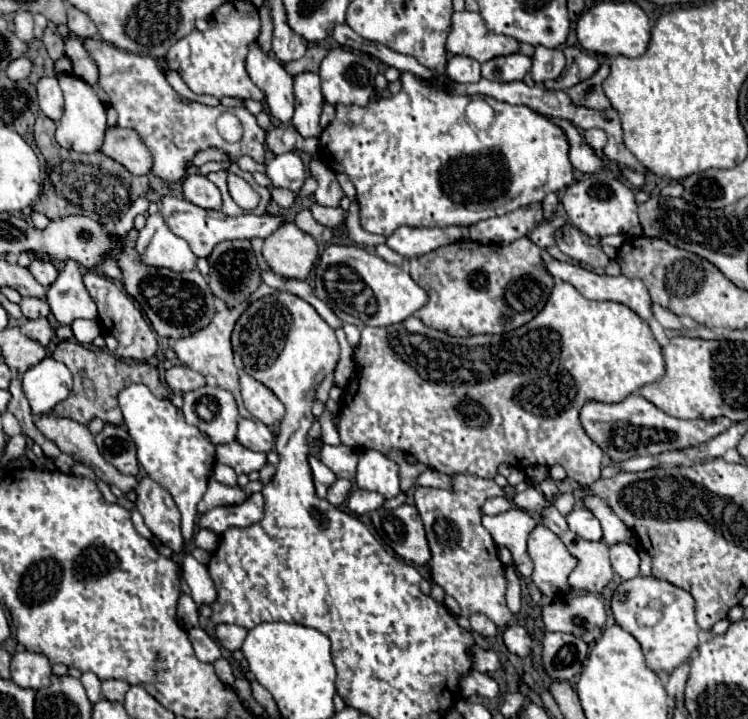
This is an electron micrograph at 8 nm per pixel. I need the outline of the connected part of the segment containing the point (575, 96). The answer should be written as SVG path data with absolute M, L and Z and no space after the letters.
M604 60L600 64L600 68L596 70L596 74L592 74L592 78L572 86L568 90L568 96L572 98L574 104L580 104L580 106L588 106L588 108L594 108L594 110L604 110L610 106L606 94L602 92L602 82L606 80L610 72L610 66L608 66L608 60Z

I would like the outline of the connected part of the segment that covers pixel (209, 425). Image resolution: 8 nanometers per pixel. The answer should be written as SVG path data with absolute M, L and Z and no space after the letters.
M202 386L184 394L182 406L188 424L196 426L212 444L236 438L238 408L232 392L218 386Z

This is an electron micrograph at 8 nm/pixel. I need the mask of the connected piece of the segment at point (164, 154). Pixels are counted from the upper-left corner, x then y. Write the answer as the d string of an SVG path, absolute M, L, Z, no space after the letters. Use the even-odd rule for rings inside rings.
M86 38L84 40L86 50L90 52L92 60L98 64L100 70L100 78L98 84L100 88L108 94L112 108L118 112L118 126L120 128L134 128L140 134L140 140L148 146L148 150L154 156L154 166L152 166L152 174L160 176L162 180L168 182L176 182L184 176L184 166L186 162L200 150L206 148L218 148L222 150L228 160L230 160L230 168L222 170L222 172L212 172L210 174L210 182L214 182L220 192L222 192L222 212L228 216L238 216L244 210L232 200L230 192L228 192L228 184L226 178L228 174L236 174L240 178L244 178L258 194L260 194L260 204L252 210L254 214L262 216L266 212L266 206L270 202L270 190L264 186L258 186L254 176L250 172L244 172L238 166L238 158L242 156L250 156L256 162L264 164L264 142L266 142L266 130L262 130L256 122L256 116L250 114L244 106L236 106L236 108L224 108L224 106L204 106L198 102L190 102L184 100L180 94L176 94L176 90L168 84L164 72L160 72L156 60L152 56L144 56L144 54L132 54L132 52L124 52L104 40L94 40L94 38ZM222 112L232 112L236 118L240 118L244 134L242 140L236 144L226 142L218 130L216 130L216 120Z

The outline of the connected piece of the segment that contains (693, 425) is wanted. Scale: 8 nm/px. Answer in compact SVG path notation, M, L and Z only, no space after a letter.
M630 394L626 400L618 404L606 404L606 402L586 402L580 410L580 424L586 430L586 434L604 450L604 456L622 462L634 456L648 456L648 454L660 454L668 450L680 450L688 446L700 446L708 438L724 432L732 426L730 418L714 418L714 420L680 420L674 416L668 416L666 412L658 410L652 402L642 398L640 394Z

